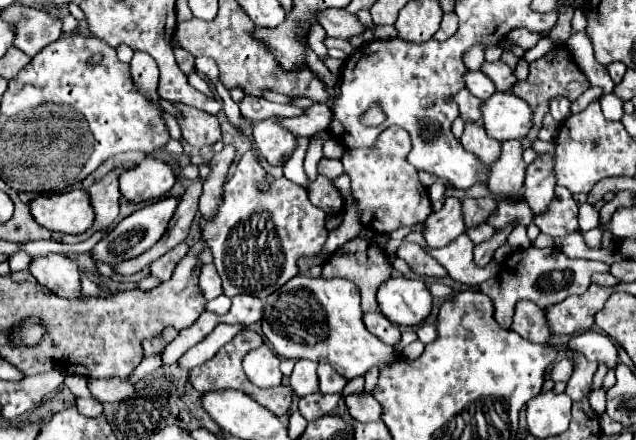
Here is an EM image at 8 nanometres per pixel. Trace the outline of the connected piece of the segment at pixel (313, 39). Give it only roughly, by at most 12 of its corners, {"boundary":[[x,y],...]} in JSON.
{"boundary":[[313,25],[309,35],[309,47],[325,61],[325,29]]}

